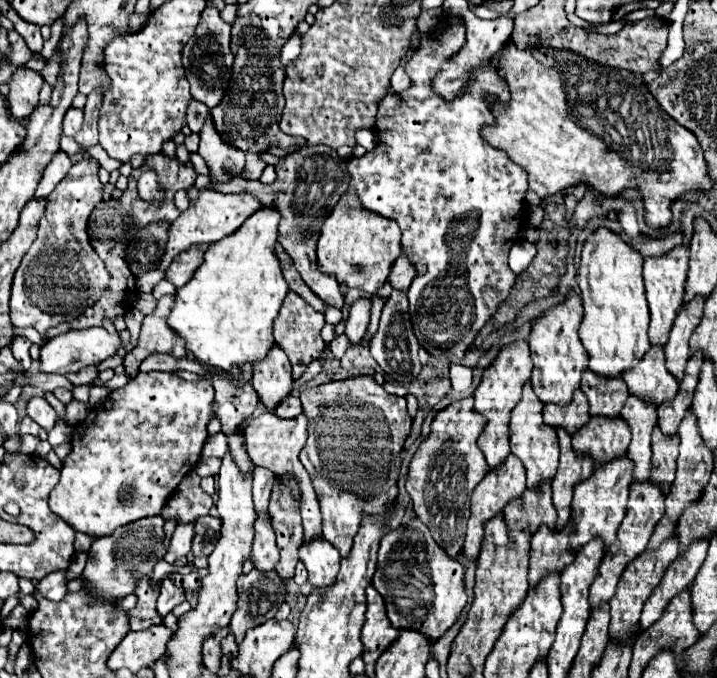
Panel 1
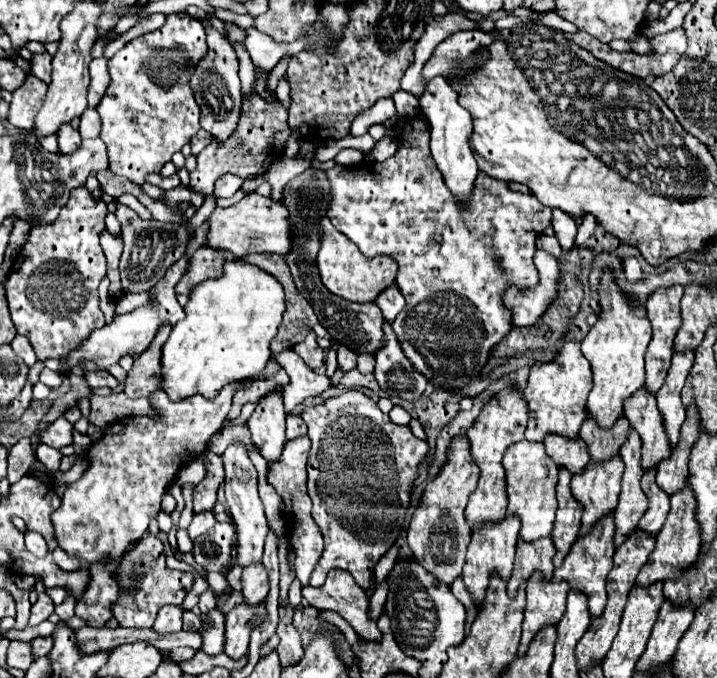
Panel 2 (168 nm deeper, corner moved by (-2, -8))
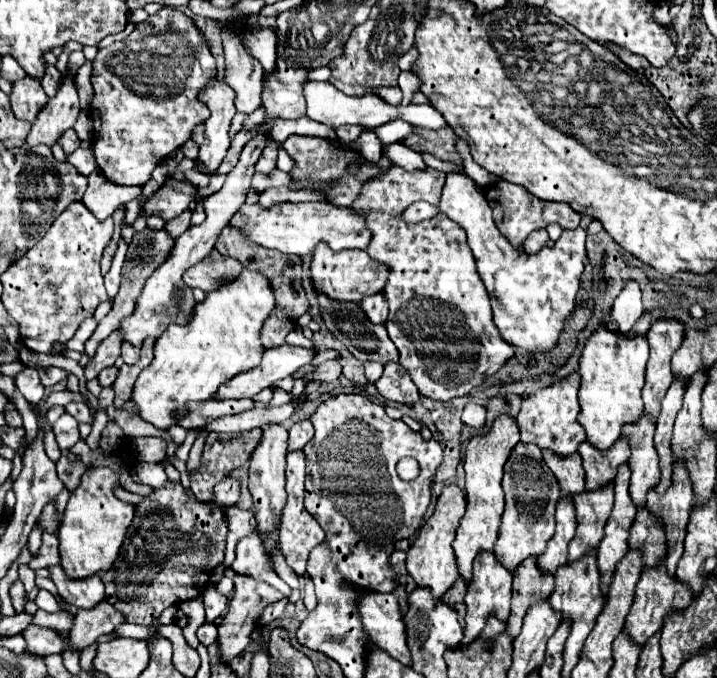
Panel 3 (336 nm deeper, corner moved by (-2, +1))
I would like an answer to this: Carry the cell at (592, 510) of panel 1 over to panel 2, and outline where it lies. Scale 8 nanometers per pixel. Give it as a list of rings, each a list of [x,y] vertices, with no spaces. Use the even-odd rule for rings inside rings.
[[[609,511],[597,523],[593,523],[587,533],[579,535],[577,541],[571,545],[571,551],[567,553],[563,565],[559,569],[555,569],[555,573],[553,573],[555,581],[567,579],[573,589],[579,589],[579,591],[589,595],[591,619],[595,619],[595,617],[599,617],[603,613],[603,607],[605,607],[605,601],[607,601],[605,581],[607,581],[607,573],[613,567],[613,553],[615,553],[615,545],[613,545],[615,521],[613,521],[613,515],[615,515],[615,511]]]

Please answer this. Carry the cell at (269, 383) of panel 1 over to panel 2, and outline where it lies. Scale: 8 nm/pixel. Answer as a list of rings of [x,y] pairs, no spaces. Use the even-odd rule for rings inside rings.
[[[279,389],[261,397],[247,421],[251,439],[267,461],[275,461],[281,455],[285,443],[285,417],[283,391]]]

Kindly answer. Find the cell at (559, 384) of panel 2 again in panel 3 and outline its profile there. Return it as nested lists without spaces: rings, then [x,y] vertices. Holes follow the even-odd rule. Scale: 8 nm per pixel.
[[[573,372],[565,380],[541,388],[533,396],[525,398],[521,404],[521,412],[517,416],[521,442],[535,444],[541,450],[553,450],[553,454],[559,458],[567,458],[575,454],[579,444],[585,440],[583,428],[577,422],[577,414],[579,414],[577,388],[579,388],[579,372]]]

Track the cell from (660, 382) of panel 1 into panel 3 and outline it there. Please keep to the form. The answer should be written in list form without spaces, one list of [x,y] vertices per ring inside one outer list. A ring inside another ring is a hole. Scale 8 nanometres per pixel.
[[[641,418],[635,424],[623,426],[623,438],[629,440],[631,446],[631,500],[635,502],[635,508],[641,508],[645,504],[645,496],[651,488],[659,484],[659,458],[655,454],[653,446],[653,434],[655,424],[649,418]]]

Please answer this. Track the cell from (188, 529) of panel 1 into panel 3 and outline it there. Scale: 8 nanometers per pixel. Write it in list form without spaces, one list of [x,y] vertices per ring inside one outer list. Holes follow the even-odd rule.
[[[225,478],[215,486],[215,502],[233,506],[239,500],[239,480]]]

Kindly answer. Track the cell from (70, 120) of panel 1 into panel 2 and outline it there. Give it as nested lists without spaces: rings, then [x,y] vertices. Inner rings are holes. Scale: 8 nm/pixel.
[[[71,123],[63,125],[59,129],[59,151],[61,153],[73,153],[79,145],[81,145],[79,131],[75,127],[71,127]]]

